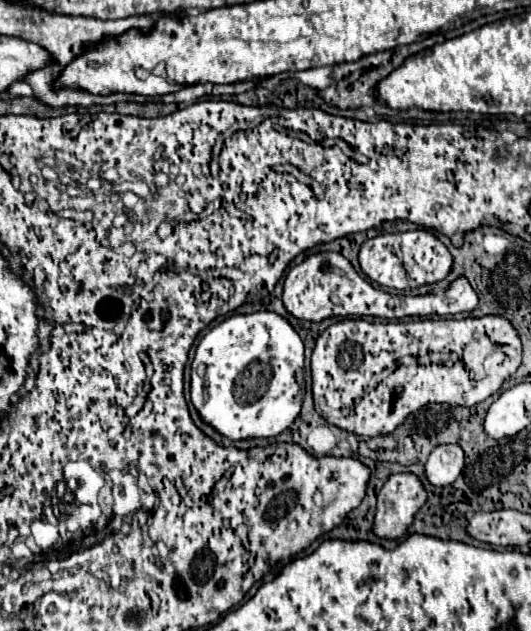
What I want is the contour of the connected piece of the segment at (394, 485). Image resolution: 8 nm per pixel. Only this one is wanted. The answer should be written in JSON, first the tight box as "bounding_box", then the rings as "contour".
{"bounding_box":[373,474,426,540],"contour":[[[394,474],[377,496],[373,533],[398,540],[408,532],[418,508],[426,502],[426,492],[414,474]]]}

